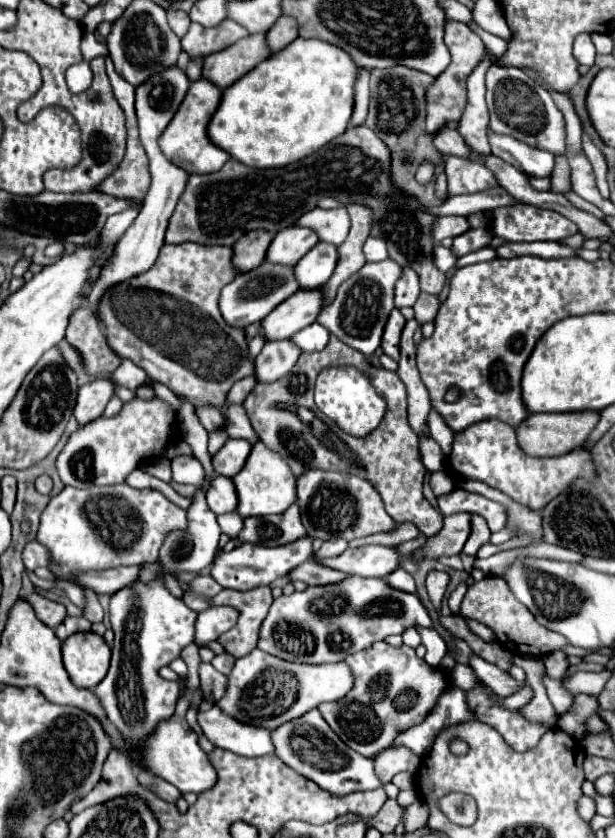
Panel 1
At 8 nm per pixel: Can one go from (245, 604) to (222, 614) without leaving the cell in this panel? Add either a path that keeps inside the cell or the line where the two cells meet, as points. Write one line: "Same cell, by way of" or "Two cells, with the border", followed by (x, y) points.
Two cells, with the border (212, 606), (230, 605), (239, 611), (237, 624), (226, 633), (223, 633), (218, 640)

